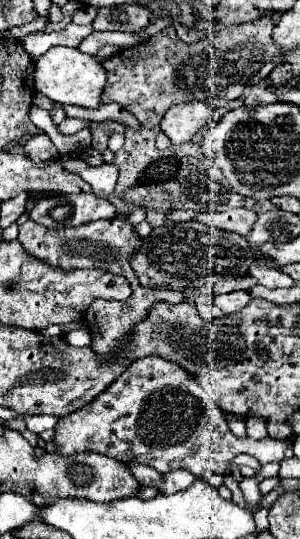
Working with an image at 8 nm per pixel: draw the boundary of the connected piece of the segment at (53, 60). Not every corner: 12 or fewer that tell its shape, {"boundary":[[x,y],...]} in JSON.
{"boundary":[[72,47],[36,61],[34,87],[56,103],[96,109],[106,75]]}

